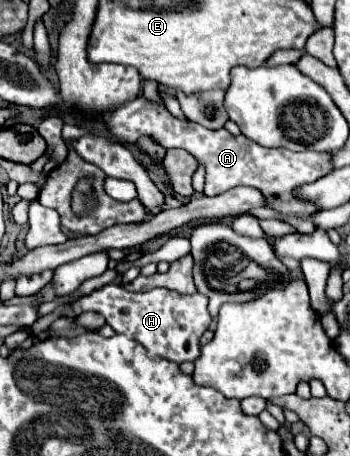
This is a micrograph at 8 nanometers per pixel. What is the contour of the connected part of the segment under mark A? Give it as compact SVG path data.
M142 95L134 101L118 107L114 113L108 113L102 117L102 121L110 129L110 139L118 143L136 143L142 135L150 135L158 143L162 143L166 149L180 147L192 153L200 163L206 167L206 187L204 195L220 195L236 185L248 185L256 187L266 195L266 205L270 209L276 209L282 213L282 221L288 221L296 227L296 233L312 233L314 223L310 223L308 215L316 211L312 203L302 203L292 195L296 187L302 183L310 183L320 179L322 175L330 173L330 155L316 153L316 151L288 151L288 149L268 149L260 147L256 141L250 141L244 135L230 135L226 129L206 129L202 125L196 125L192 121L180 121L174 115L170 115L162 105L152 103L144 99Z

